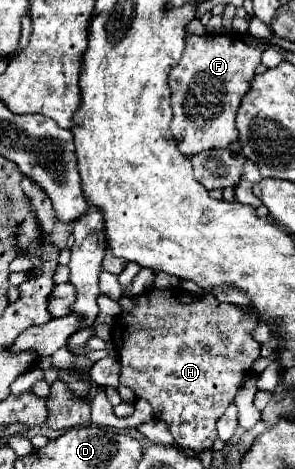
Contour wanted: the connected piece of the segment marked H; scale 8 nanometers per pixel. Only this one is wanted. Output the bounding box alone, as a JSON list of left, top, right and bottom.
[113,287,261,453]

